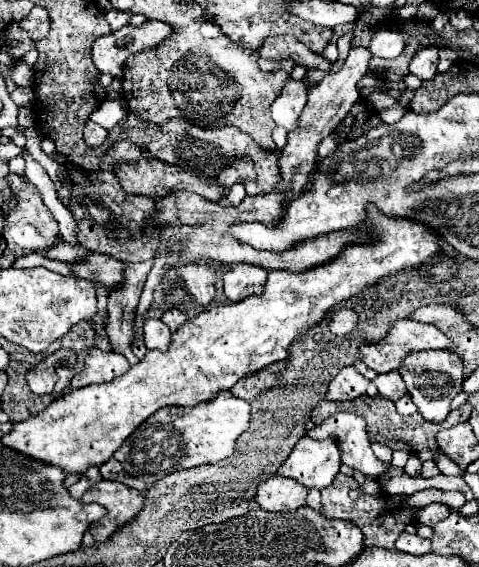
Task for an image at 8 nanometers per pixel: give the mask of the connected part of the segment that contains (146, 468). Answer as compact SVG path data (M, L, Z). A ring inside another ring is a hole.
M227 390L219 392L213 400L201 402L193 408L169 406L149 416L137 428L137 432L133 432L129 440L113 454L113 458L121 462L127 474L143 480L145 484L153 484L165 474L195 468L201 464L215 464L231 456L237 436L247 430L249 418L251 404L235 398Z

